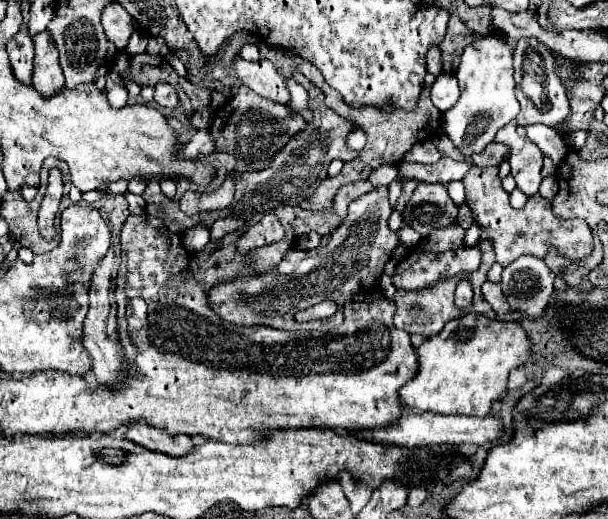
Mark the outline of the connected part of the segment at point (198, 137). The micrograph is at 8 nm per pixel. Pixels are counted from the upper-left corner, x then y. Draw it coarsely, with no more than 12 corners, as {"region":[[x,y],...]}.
{"region":[[198,130],[180,148],[180,158],[214,154],[216,142],[208,130]]}

